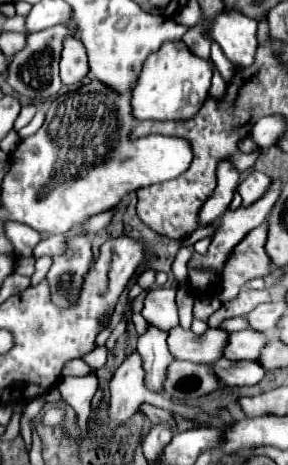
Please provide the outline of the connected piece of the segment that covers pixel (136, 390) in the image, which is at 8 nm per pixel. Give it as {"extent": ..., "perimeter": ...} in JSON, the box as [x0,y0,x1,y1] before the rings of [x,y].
{"extent":[109,351,163,423],"perimeter":[[[131,351],[125,361],[117,367],[113,373],[113,379],[109,383],[111,395],[115,395],[115,403],[109,405],[109,417],[115,423],[123,423],[131,419],[143,403],[161,407],[163,393],[151,391],[145,387],[145,369],[143,359],[137,351]]]}

